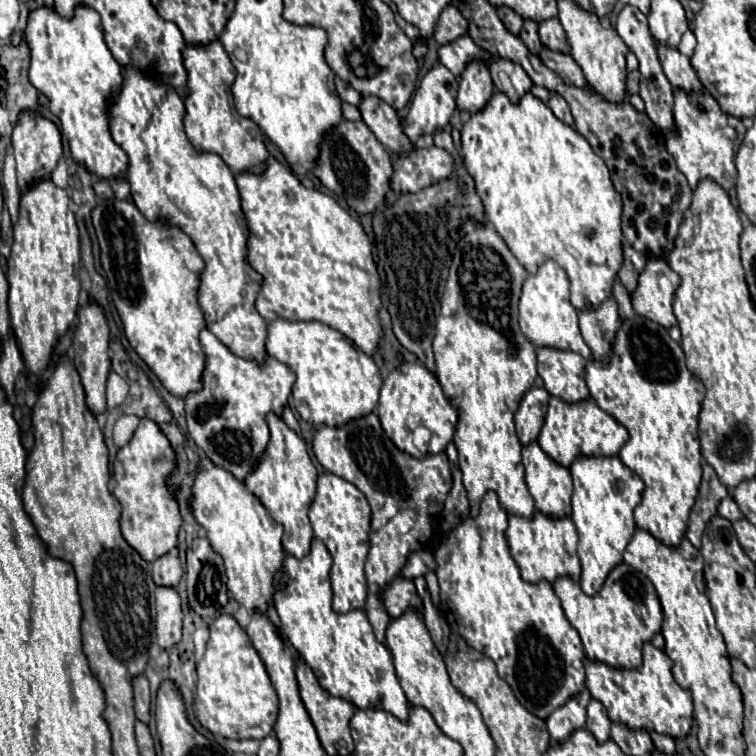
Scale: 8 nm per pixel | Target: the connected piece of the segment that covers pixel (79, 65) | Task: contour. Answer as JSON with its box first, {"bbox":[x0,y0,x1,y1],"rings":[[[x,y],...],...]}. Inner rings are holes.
{"bbox":[26,5,128,177],"rings":[[[42,5],[28,15],[26,43],[30,47],[30,83],[50,99],[50,111],[60,119],[72,157],[98,177],[116,177],[116,173],[124,177],[128,157],[112,141],[108,129],[108,103],[118,93],[122,75],[104,43],[100,15],[88,5],[78,5],[74,15],[64,19],[54,7]]]}

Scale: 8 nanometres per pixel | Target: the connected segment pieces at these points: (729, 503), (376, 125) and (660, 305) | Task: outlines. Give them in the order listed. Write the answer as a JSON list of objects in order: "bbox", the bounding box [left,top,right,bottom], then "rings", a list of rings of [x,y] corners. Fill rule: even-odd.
[{"bbox":[718,497,744,521],"rings":[[[726,497],[726,499],[718,505],[718,515],[724,517],[724,519],[728,519],[728,521],[736,521],[736,519],[742,519],[742,517],[744,517],[732,497]]]},{"bbox":[358,95,412,155],"rings":[[[368,95],[368,97],[362,97],[358,109],[362,113],[364,123],[372,129],[376,139],[382,141],[382,145],[392,155],[404,155],[412,149],[412,145],[408,145],[408,139],[402,133],[398,113],[388,103]]]},{"bbox":[632,259,680,327],"rings":[[[648,259],[644,271],[638,275],[638,285],[632,291],[632,307],[638,315],[644,315],[662,327],[676,325],[672,313],[674,291],[680,285],[680,277],[662,259]]]}]

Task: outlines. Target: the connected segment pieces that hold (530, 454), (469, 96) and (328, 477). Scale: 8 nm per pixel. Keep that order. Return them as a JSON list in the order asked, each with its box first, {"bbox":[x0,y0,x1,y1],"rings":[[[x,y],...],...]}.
[{"bbox":[522,441,572,513],"rings":[[[536,441],[522,447],[522,463],[536,509],[544,509],[544,513],[568,513],[568,497],[572,497],[568,467],[550,459]]]},{"bbox":[456,59,494,113],"rings":[[[478,59],[470,61],[460,75],[458,97],[456,97],[458,109],[476,113],[476,109],[480,109],[480,105],[484,105],[484,101],[488,101],[488,97],[492,97],[492,93],[494,93],[494,85],[492,85],[486,63],[478,61]]]},{"bbox":[308,473,370,613],"rings":[[[322,473],[316,481],[316,495],[308,511],[314,537],[322,539],[332,555],[330,581],[334,591],[334,611],[348,613],[352,609],[362,609],[366,605],[366,577],[364,563],[368,555],[368,529],[370,529],[370,505],[366,497],[346,479],[334,473]]]}]

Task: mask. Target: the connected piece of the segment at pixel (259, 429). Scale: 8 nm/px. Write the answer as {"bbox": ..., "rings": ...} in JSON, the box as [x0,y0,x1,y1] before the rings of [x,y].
{"bbox":[184,329,296,479],"rings":[[[208,329],[200,331],[200,345],[206,355],[206,367],[202,373],[202,389],[184,397],[188,431],[212,463],[222,465],[226,471],[234,473],[234,477],[244,479],[248,469],[256,465],[256,457],[260,457],[264,445],[268,445],[270,431],[264,415],[268,411],[282,415],[296,375],[272,355],[266,355],[262,361],[234,355]]]}

